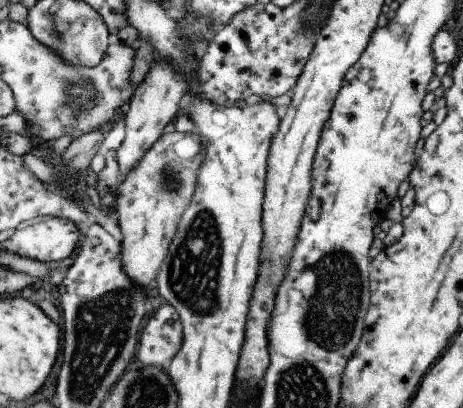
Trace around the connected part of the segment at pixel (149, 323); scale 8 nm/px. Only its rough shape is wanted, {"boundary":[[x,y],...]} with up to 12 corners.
{"boundary":[[167,304],[149,315],[136,363],[167,370],[185,329]]}

